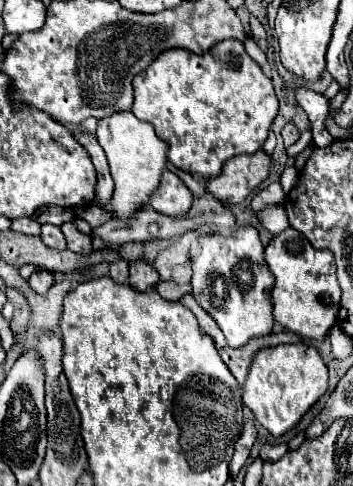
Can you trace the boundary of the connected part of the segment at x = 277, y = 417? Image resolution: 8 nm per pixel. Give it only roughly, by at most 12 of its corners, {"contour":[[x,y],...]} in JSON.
{"contour":[[306,345],[254,355],[242,401],[274,437],[328,391]]}

